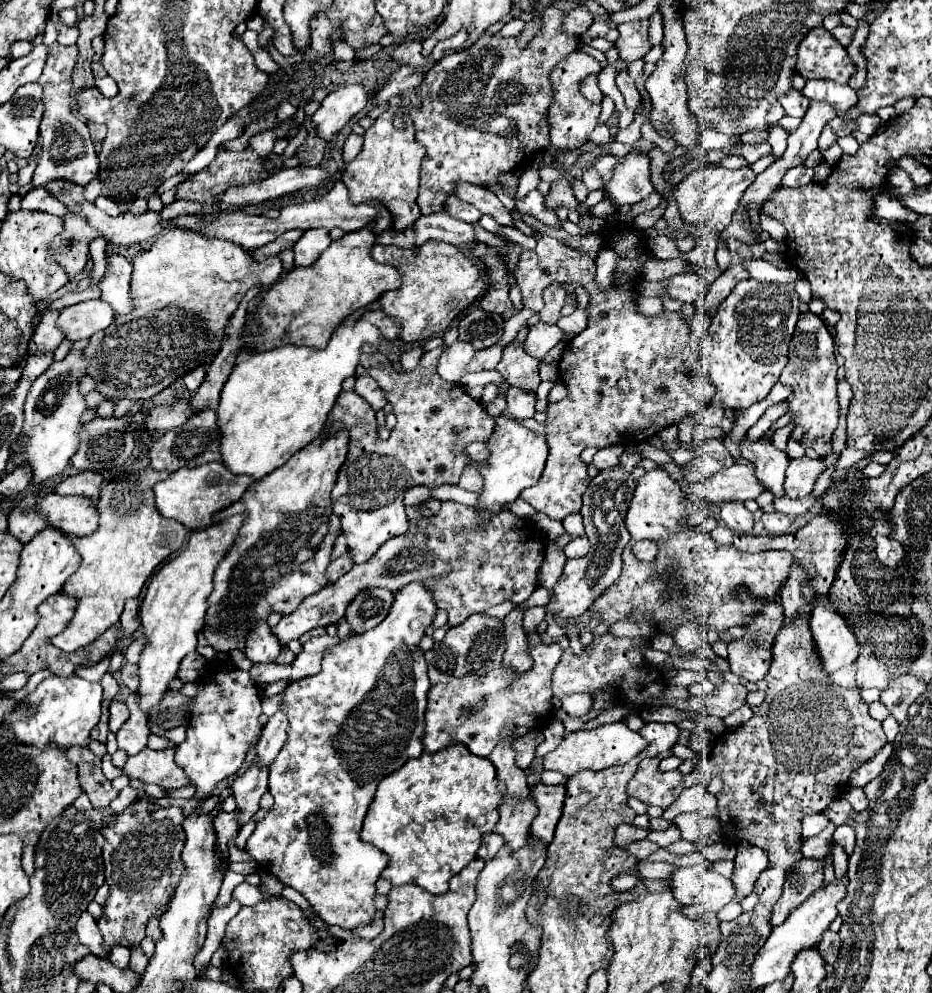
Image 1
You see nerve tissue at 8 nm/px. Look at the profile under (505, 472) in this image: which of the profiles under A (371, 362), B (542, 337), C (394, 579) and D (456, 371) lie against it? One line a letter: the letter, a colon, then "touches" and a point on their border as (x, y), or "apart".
A: touches (493, 429)
B: apart
C: touches (490, 518)
D: apart

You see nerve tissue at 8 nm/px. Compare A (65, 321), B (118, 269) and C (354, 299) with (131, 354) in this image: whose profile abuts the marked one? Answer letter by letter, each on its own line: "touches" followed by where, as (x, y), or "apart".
A: touches (103, 329)
B: touches (130, 291)
C: touches (274, 282)

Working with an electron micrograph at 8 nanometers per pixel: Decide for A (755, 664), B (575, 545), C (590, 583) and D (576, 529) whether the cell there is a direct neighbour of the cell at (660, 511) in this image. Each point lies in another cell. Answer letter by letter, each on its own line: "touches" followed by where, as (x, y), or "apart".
A: touches (760, 609)
B: apart
C: touches (623, 547)
D: apart

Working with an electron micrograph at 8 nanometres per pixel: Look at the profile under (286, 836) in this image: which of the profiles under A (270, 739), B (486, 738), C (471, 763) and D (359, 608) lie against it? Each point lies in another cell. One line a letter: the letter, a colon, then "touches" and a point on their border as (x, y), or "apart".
A: touches (285, 737)
B: touches (424, 718)
C: touches (368, 808)
D: touches (380, 622)

